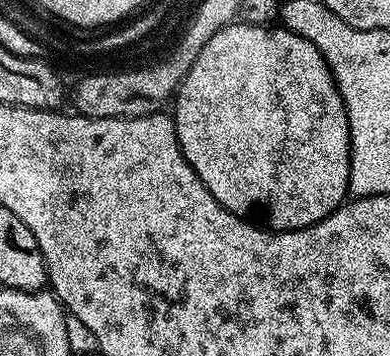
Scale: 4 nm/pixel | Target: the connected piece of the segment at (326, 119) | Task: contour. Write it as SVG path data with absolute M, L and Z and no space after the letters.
M234 21L219 33L215 33L215 37L211 37L211 41L203 45L203 53L195 57L195 65L191 65L185 82L178 87L172 107L171 118L177 130L179 145L183 149L183 157L189 162L191 169L195 169L199 181L207 185L211 197L215 197L219 205L223 205L241 219L256 221L275 231L298 231L323 221L336 207L346 202L349 195L351 157L349 156L349 118L345 102L339 93L337 83L333 80L333 74L323 53L319 53L314 43L291 33L283 25L256 27L250 23Z

